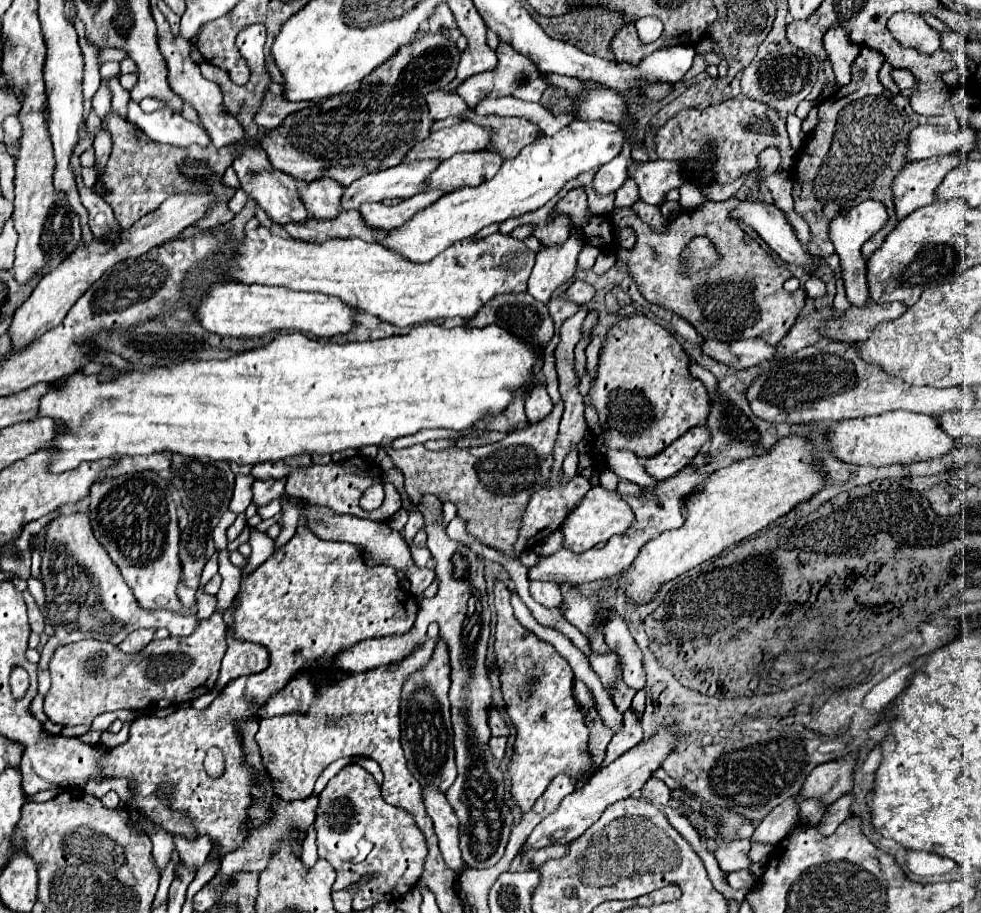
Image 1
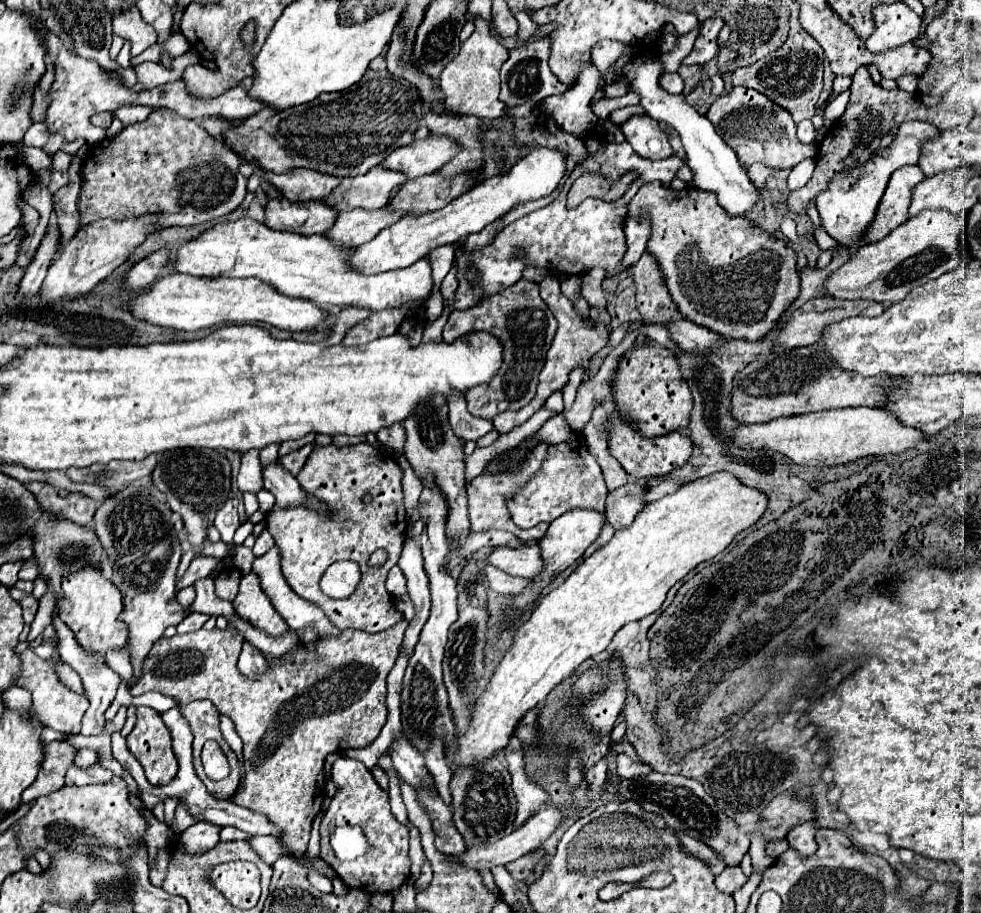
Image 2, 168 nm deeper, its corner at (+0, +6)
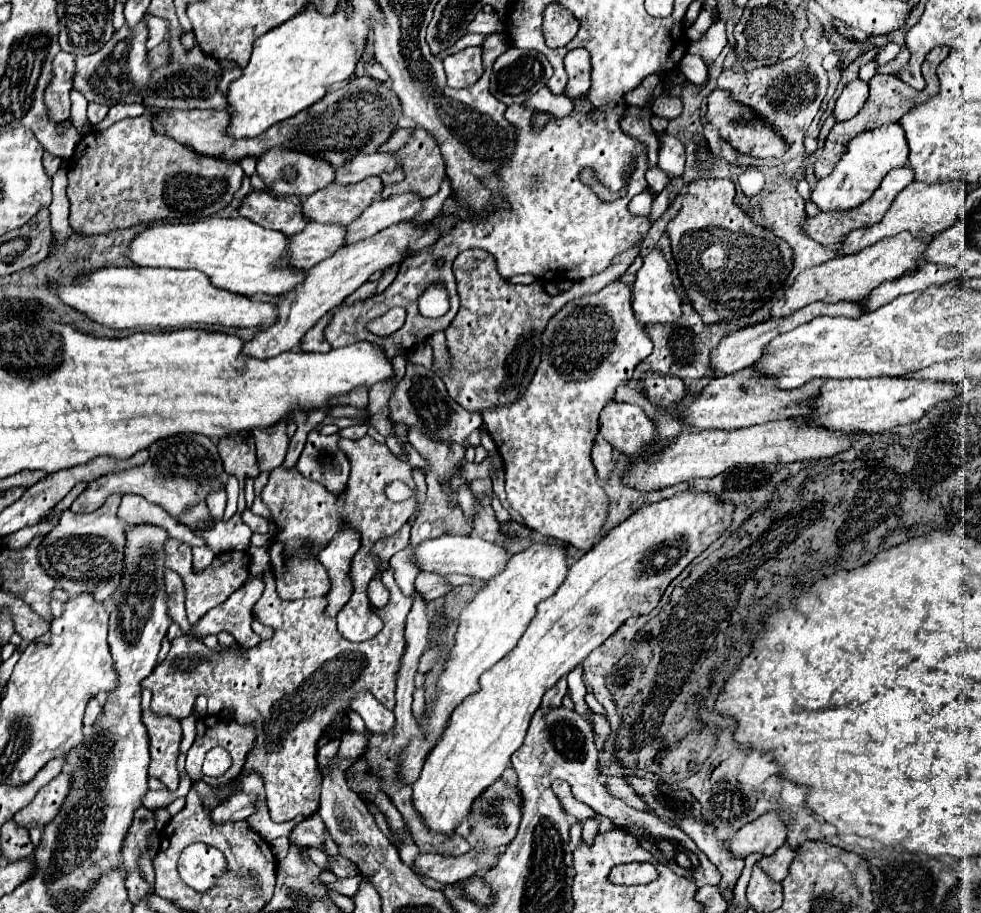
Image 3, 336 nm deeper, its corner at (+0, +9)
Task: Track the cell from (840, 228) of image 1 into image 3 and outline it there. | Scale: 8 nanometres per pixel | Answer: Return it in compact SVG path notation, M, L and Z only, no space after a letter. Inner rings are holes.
M885 124L881 128L863 132L849 142L847 152L841 156L833 172L817 182L811 198L823 212L851 210L863 204L875 192L875 188L889 170L905 166L907 156L909 156L909 146L903 128L899 124Z

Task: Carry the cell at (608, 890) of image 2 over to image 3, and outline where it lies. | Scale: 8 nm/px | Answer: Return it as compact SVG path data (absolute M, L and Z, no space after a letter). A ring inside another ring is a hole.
M631 862L619 864L611 870L611 882L615 884L649 884L657 878L657 870L653 864L647 862Z

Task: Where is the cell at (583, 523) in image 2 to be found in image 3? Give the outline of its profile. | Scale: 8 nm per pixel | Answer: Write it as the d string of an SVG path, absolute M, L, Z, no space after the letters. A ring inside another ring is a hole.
M535 542L525 552L511 556L507 562L507 570L487 580L475 594L475 598L465 606L459 616L455 644L449 648L449 658L437 680L435 692L425 702L425 718L417 722L423 734L399 754L399 772L403 780L401 784L413 784L415 780L419 780L419 770L423 770L427 754L431 754L435 742L439 742L443 730L449 726L455 706L459 706L467 696L479 690L479 676L515 648L517 640L523 636L525 628L535 616L535 606L555 594L555 590L561 586L567 576L565 556L567 550L561 546Z

